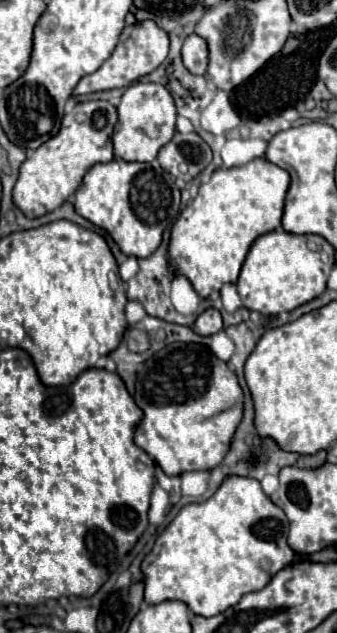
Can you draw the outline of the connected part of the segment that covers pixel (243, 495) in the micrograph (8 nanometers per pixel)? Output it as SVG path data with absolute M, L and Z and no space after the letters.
M225 478L217 492L199 504L187 504L179 510L173 522L155 540L153 550L141 564L145 582L145 602L159 604L165 600L179 600L187 604L193 614L217 616L235 606L243 594L257 592L287 564L295 560L295 552L287 544L289 520L261 490L253 478Z

